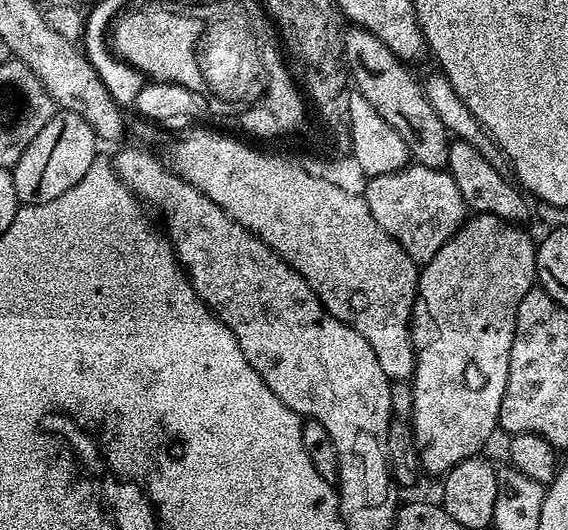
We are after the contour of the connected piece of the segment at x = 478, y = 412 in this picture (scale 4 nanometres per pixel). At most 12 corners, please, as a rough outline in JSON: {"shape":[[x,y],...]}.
{"shape":[[473,215],[419,269],[425,473],[497,431],[535,239]]}

